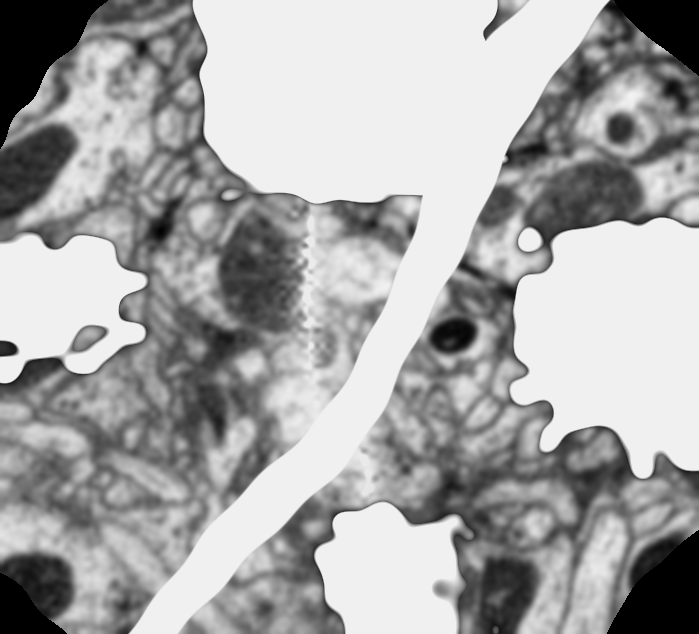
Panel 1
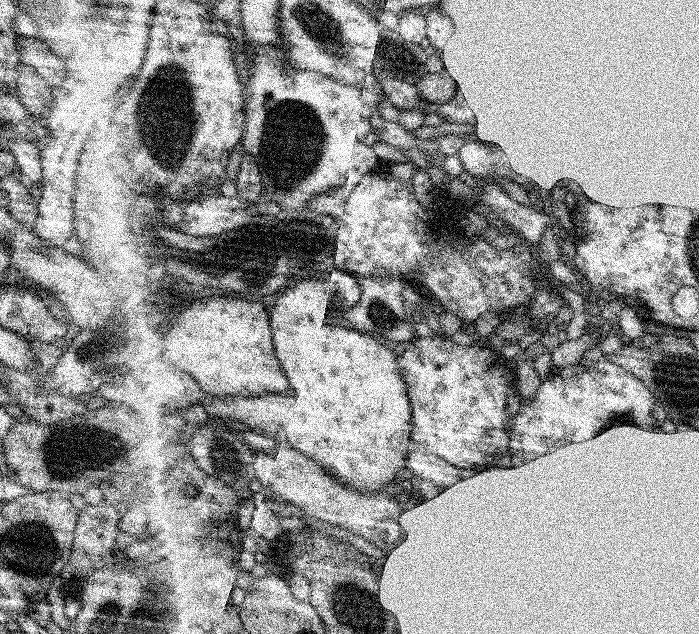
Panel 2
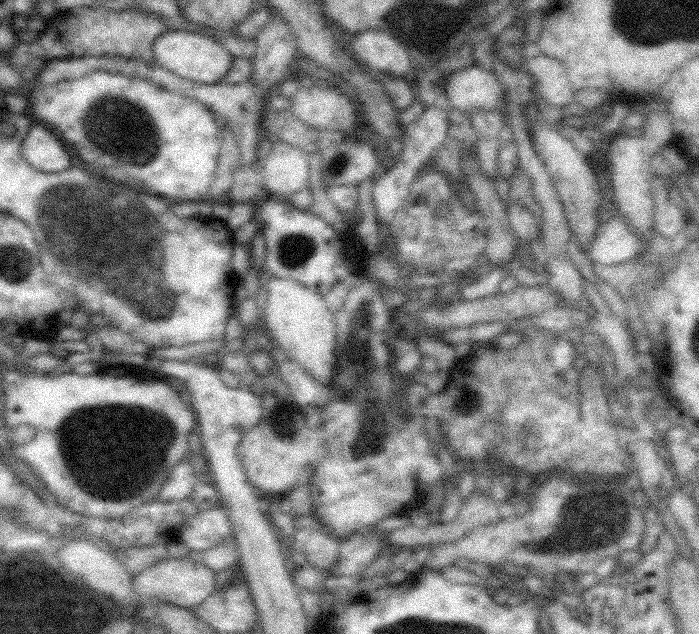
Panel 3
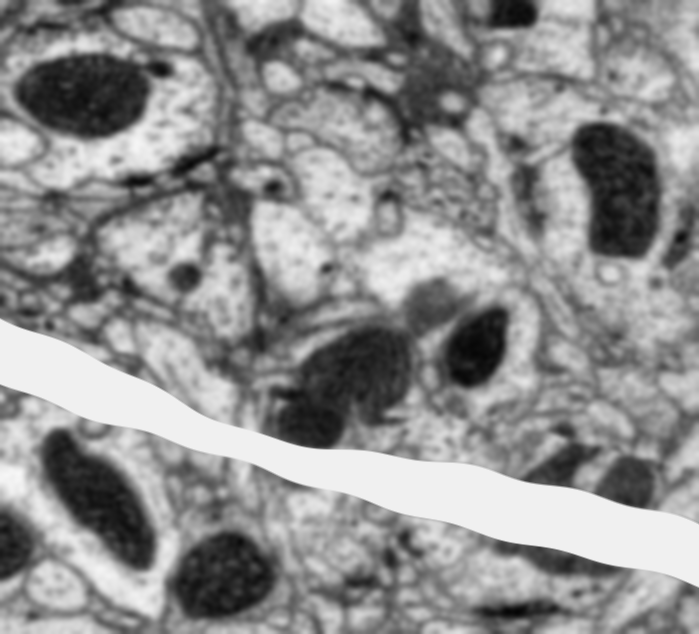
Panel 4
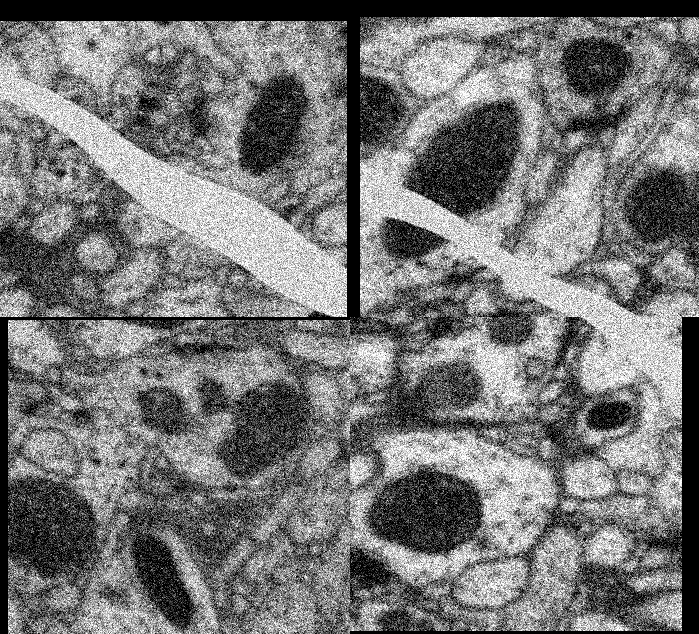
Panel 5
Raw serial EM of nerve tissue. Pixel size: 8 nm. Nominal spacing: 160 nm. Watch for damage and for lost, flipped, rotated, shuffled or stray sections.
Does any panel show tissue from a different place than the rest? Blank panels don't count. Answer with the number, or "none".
2

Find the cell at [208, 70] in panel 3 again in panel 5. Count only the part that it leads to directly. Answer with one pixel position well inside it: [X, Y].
[492, 585]

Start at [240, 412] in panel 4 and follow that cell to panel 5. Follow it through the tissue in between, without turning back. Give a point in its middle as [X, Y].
[639, 122]

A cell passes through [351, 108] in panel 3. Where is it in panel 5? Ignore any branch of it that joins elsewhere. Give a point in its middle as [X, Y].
[610, 545]

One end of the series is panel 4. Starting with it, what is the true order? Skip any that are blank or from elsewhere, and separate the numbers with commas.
4, 5, 1, 3

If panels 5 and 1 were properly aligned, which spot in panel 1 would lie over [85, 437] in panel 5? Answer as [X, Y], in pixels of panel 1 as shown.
[166, 240]

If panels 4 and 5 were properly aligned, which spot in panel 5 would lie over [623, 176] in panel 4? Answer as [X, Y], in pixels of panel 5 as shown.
[285, 139]

